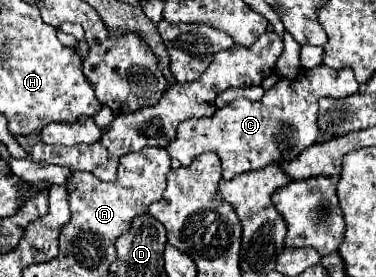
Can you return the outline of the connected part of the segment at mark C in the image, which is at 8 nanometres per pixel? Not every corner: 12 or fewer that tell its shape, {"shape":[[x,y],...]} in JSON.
{"shape":[[318,65],[260,101],[178,125],[188,167],[216,153],[224,179],[292,161],[318,139],[318,99],[360,89]]}

